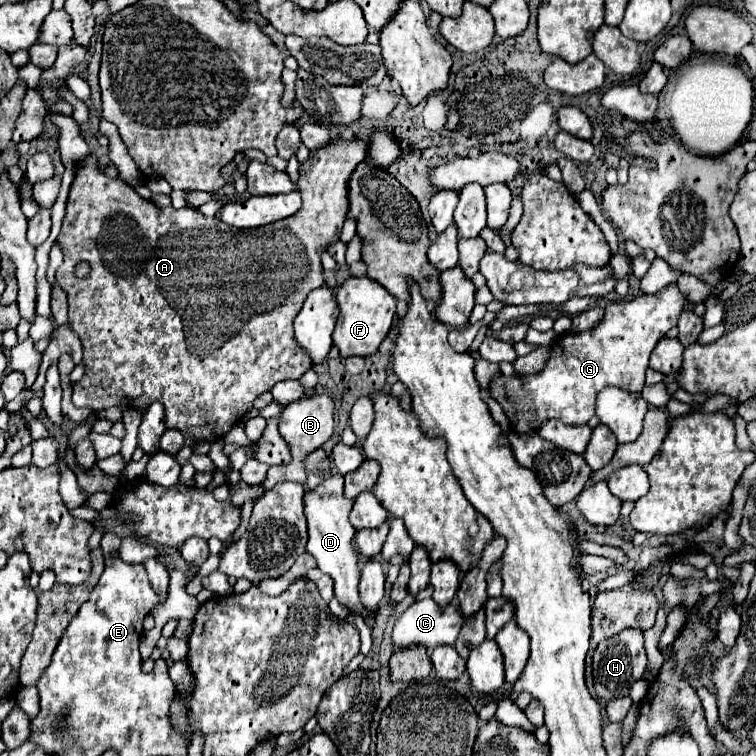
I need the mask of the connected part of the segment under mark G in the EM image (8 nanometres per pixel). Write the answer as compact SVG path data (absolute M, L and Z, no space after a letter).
M677 283L653 295L639 295L629 303L609 303L597 327L579 335L561 335L553 341L551 357L541 373L529 377L497 375L491 383L491 395L503 407L513 431L521 435L535 433L545 419L553 417L571 425L583 425L595 415L595 399L601 389L613 385L631 393L641 393L649 355L659 339L677 325L685 305L687 297L679 291Z

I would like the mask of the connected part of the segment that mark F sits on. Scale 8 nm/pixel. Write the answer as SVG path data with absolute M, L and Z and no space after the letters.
M349 277L337 291L337 303L341 313L333 331L333 345L341 351L341 357L373 355L393 327L395 297L369 277Z

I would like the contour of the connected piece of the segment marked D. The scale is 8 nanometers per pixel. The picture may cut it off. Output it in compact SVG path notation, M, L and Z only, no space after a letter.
M331 475L329 479L325 479L325 483L321 483L321 487L317 487L315 491L309 491L305 495L305 517L307 517L307 533L309 533L307 551L317 559L317 567L323 573L331 575L331 579L335 581L335 597L347 609L347 613L359 615L365 621L365 625L373 629L377 611L367 609L359 601L357 585L359 585L361 573L359 573L359 553L355 551L355 545L353 545L355 527L349 523L351 507L353 507L353 501L345 499L343 477L339 475Z

